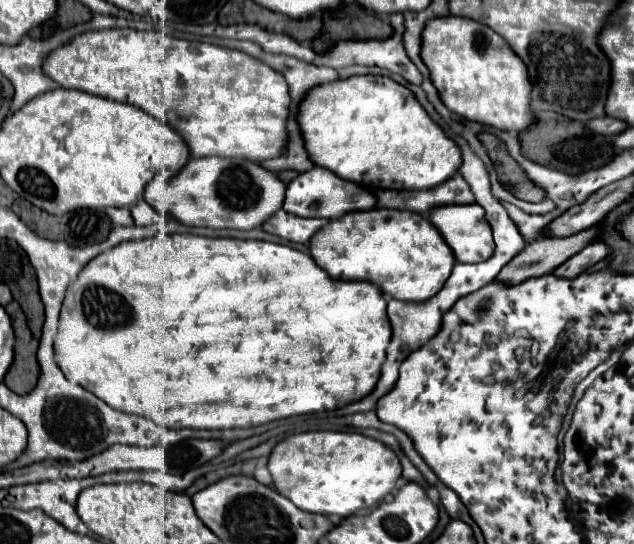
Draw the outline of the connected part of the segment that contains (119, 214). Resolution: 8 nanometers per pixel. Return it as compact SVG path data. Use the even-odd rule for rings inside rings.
M106 208L106 212L112 218L114 226L132 226L134 224L128 208Z

